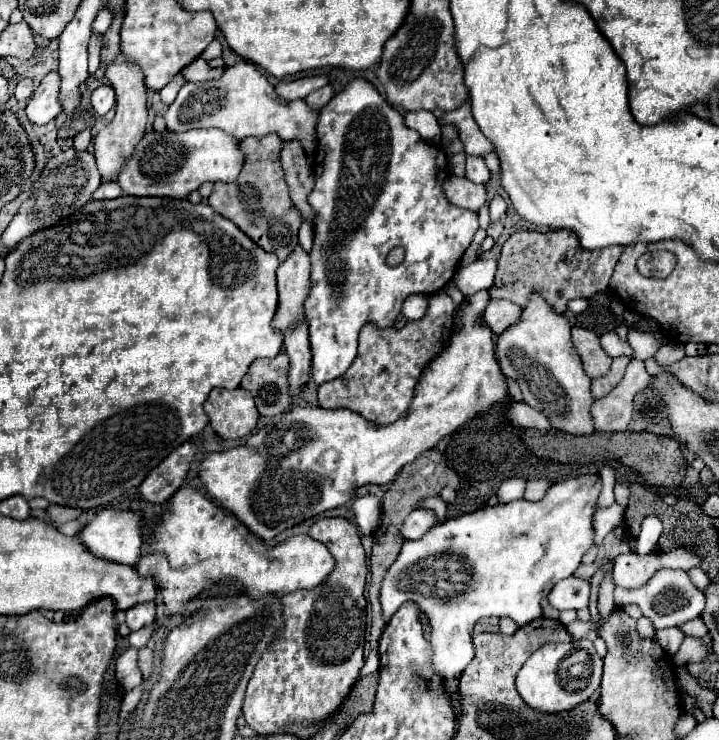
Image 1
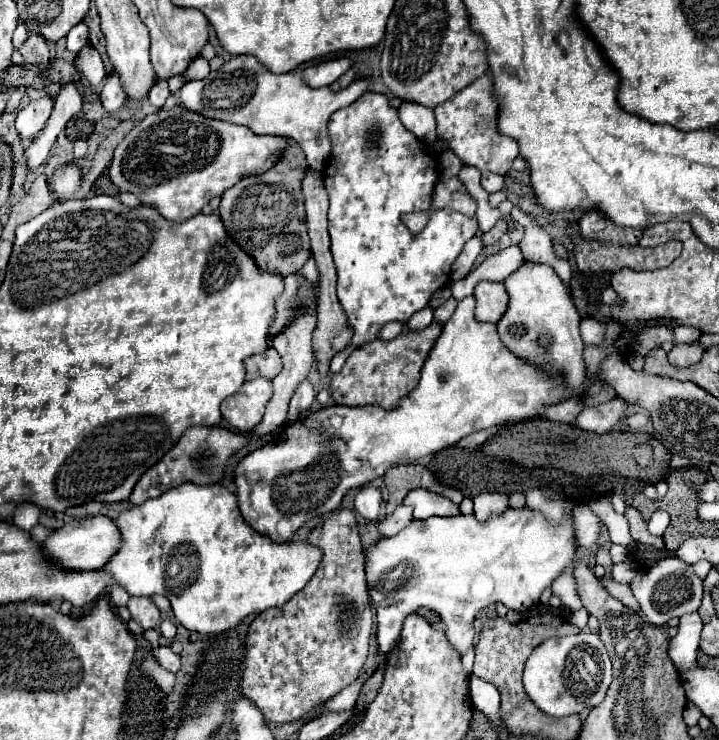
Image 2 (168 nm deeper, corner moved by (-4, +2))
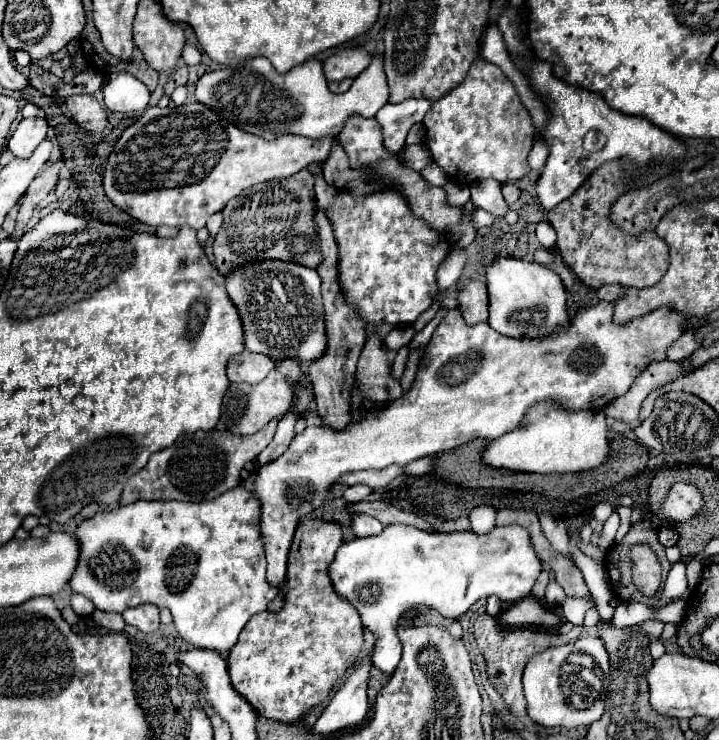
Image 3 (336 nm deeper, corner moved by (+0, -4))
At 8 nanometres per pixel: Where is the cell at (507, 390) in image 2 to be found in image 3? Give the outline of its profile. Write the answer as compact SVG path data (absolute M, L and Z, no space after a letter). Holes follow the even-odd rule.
M600 301L594 307L578 309L576 315L570 319L570 327L558 327L558 331L554 331L554 335L546 335L546 339L514 339L500 335L488 323L468 327L458 309L448 311L428 345L428 363L424 363L418 369L418 375L406 395L402 395L382 413L368 415L366 419L350 423L344 431L334 431L326 425L306 427L300 435L294 437L294 441L280 459L258 469L254 495L262 501L260 525L268 559L266 579L270 585L278 587L278 597L270 603L268 611L276 613L284 605L288 549L292 545L292 537L300 519L306 513L312 513L318 507L322 507L324 495L340 475L360 469L384 469L392 463L408 465L410 461L460 447L478 437L498 439L504 433L518 429L522 425L524 413L544 399L554 399L568 409L600 411L612 399L622 397L630 389L632 381L650 363L666 359L668 347L684 333L684 323L684 315L674 315L674 311L658 307L658 311L654 311L652 315L644 315L642 319L634 319L626 325L620 325L614 323L612 303Z

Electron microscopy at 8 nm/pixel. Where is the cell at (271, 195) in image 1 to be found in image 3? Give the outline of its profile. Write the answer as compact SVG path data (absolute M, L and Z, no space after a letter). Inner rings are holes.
M302 169L300 173L288 179L276 179L246 189L242 195L232 199L222 211L224 223L214 239L216 269L224 275L236 269L238 265L264 259L296 261L300 265L316 269L322 261L322 253L318 251L314 211L314 173L308 169Z

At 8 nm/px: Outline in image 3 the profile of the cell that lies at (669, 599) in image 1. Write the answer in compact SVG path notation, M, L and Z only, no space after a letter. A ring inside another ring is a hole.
M674 563L662 591L662 603L670 603L676 599L688 597L688 579L686 579L686 563Z

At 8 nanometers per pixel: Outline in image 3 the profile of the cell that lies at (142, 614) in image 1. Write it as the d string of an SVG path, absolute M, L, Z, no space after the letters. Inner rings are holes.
M138 605L134 609L126 609L122 617L126 625L134 625L142 633L154 633L160 627L158 607L152 607L152 605Z

